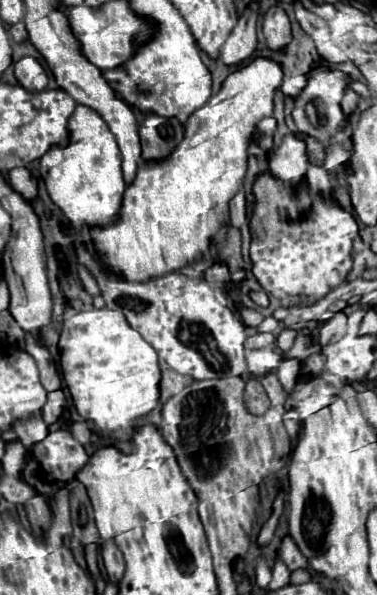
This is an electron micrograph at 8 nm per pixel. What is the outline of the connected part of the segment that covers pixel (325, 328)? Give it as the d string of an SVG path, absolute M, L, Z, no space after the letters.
M343 311L335 313L331 319L321 324L318 341L322 347L342 339L347 332L347 315Z

